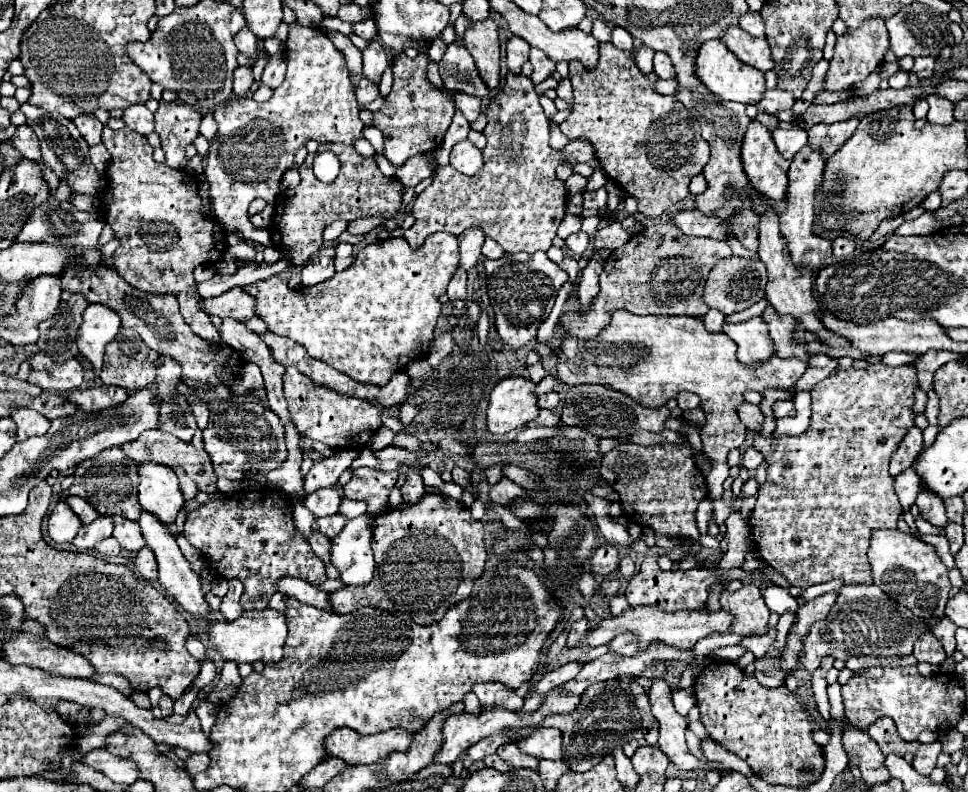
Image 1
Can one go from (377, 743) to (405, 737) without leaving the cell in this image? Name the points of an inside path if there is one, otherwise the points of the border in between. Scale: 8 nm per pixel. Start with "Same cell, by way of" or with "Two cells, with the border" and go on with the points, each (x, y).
Same cell, by way of (391, 741)

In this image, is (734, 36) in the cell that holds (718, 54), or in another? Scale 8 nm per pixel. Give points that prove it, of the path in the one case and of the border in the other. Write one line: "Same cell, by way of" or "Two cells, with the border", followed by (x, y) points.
Two cells, with the border (719, 39), (723, 41), (723, 44), (741, 62), (764, 73)

